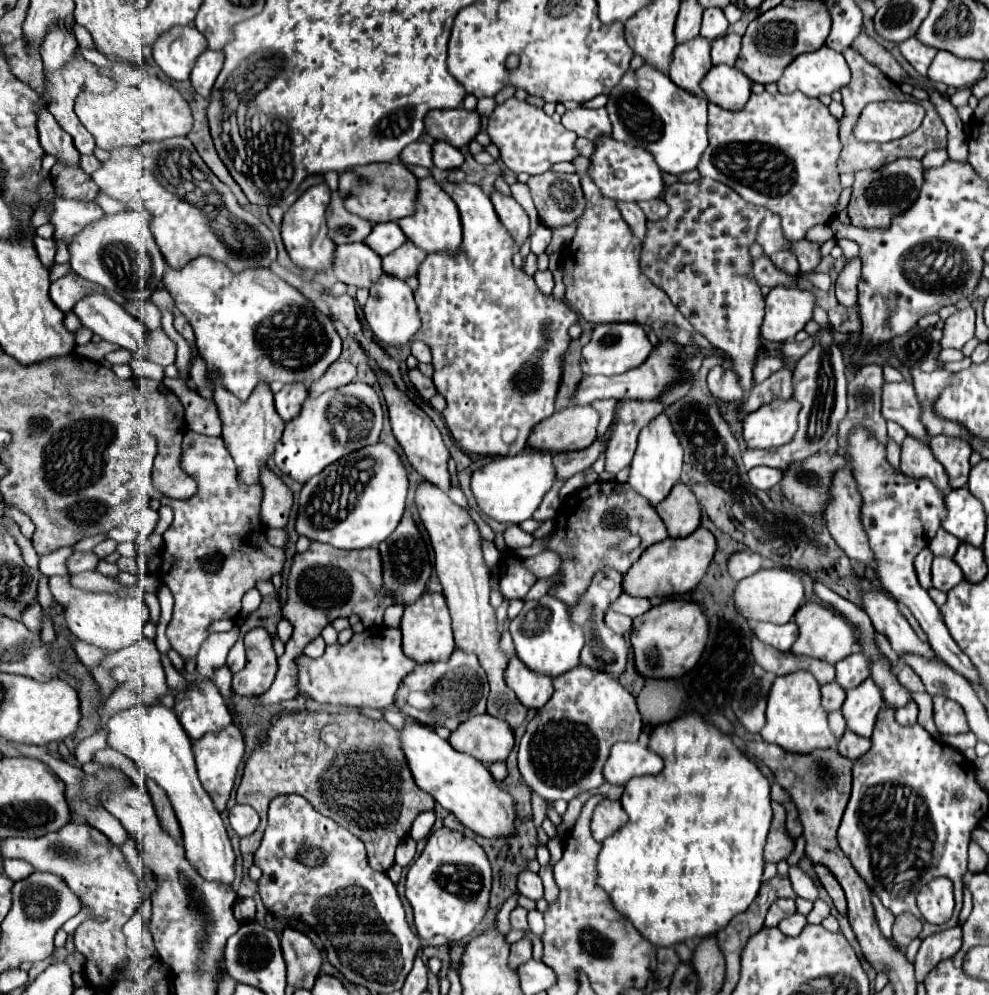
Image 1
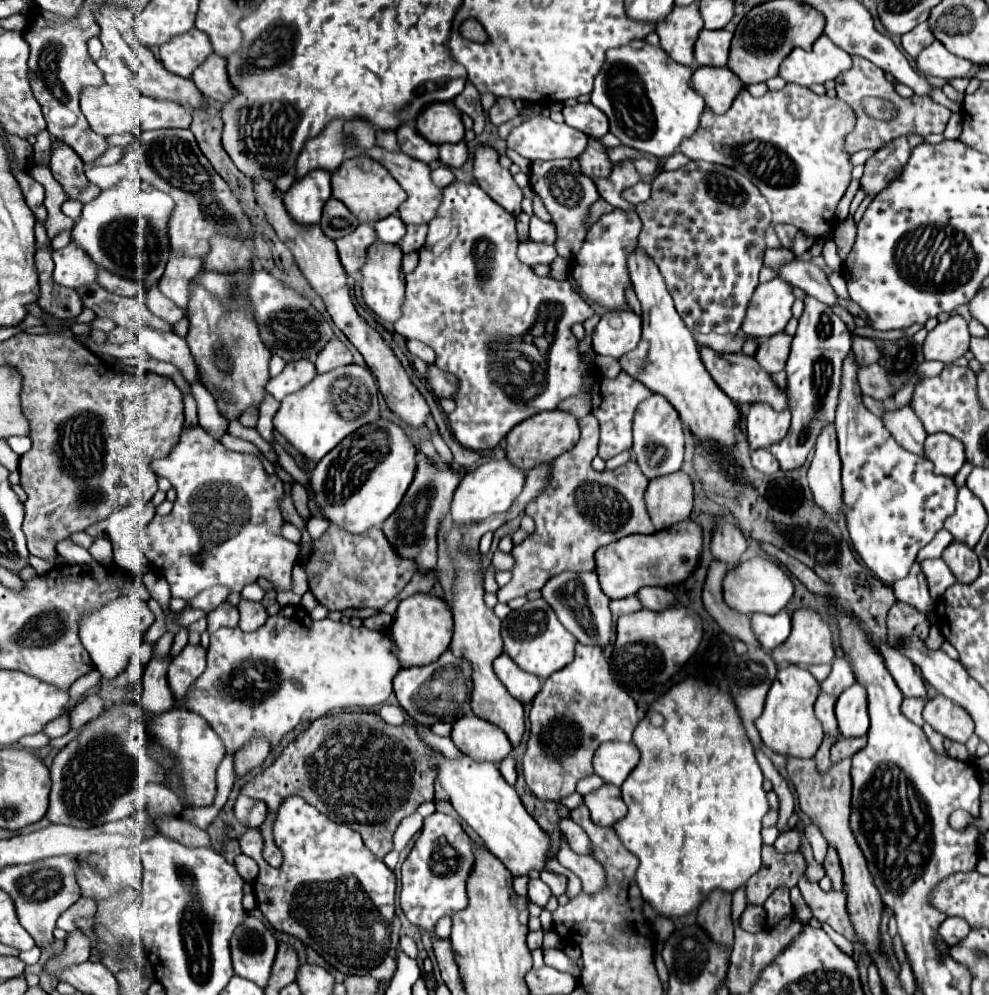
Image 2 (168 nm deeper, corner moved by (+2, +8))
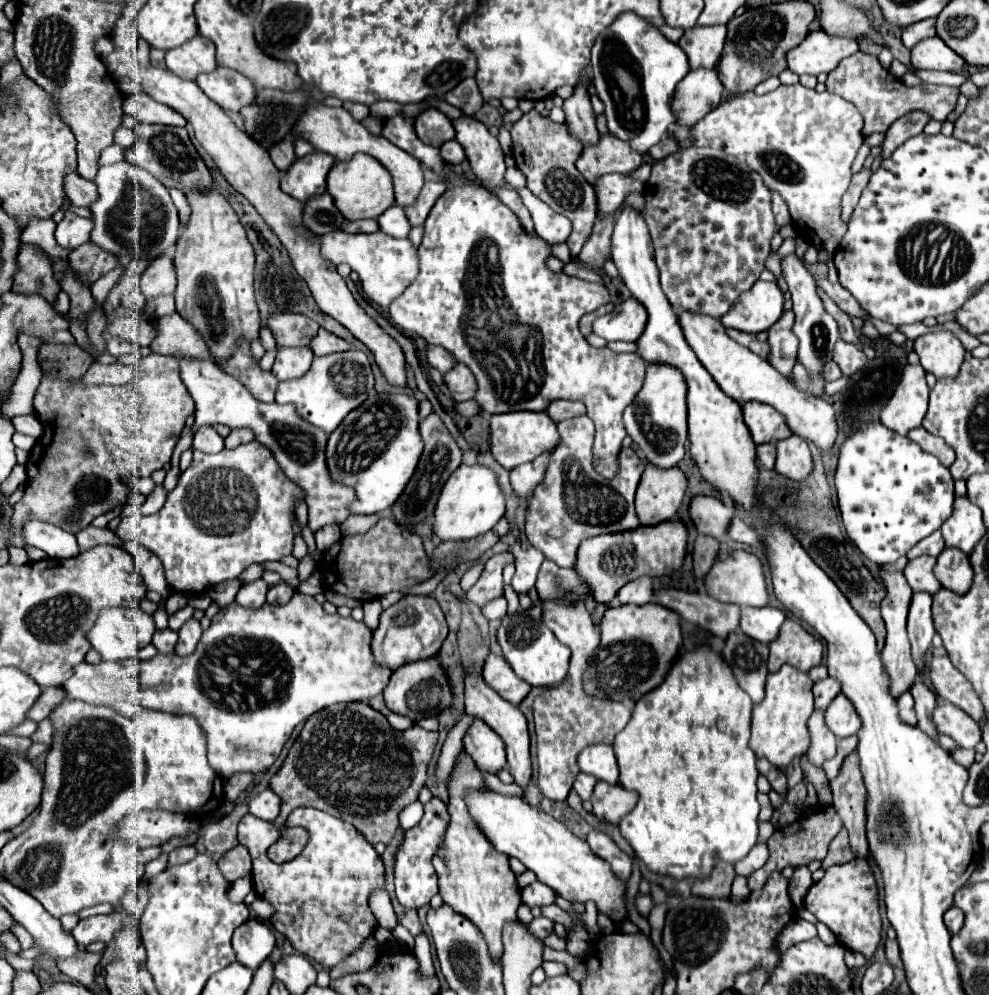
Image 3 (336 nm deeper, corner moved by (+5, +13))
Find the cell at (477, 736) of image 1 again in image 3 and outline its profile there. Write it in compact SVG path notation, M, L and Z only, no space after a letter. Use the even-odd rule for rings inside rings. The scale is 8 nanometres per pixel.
M479 718L467 730L467 734L463 738L463 748L465 748L465 752L469 752L473 756L475 764L483 772L497 774L499 770L503 770L507 766L503 740Z

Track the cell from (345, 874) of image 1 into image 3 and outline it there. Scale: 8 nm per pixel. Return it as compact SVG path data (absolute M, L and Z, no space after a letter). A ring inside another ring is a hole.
M297 808L289 814L285 826L303 826L311 834L305 850L289 862L275 864L267 858L267 848L278 840L280 831L277 826L251 814L239 822L239 844L247 846L253 858L251 876L255 892L275 906L275 914L269 918L273 928L279 930L297 952L331 968L373 934L377 920L367 900L373 890L385 888L385 868L375 848L359 830L327 812ZM249 818L253 818L253 826L247 826Z

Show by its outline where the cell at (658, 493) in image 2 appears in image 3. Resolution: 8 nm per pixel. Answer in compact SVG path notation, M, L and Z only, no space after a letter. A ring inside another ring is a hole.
M649 464L641 476L635 510L643 526L671 520L685 496L687 478L679 468L655 468Z

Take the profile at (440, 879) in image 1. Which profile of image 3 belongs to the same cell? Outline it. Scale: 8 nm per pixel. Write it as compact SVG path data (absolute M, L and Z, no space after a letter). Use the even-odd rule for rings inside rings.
M431 798L425 804L425 814L421 818L421 822L417 826L413 826L411 830L407 830L405 836L405 844L399 848L397 852L397 864L395 864L395 892L399 902L405 908L419 908L429 904L429 900L437 894L437 872L431 864L433 854L437 852L439 844L443 842L443 834L447 828L447 806L445 802L441 802L439 798Z

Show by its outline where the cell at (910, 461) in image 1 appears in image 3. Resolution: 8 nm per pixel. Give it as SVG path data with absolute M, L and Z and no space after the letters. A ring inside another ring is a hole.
M907 364L907 368L903 368L903 376L895 394L881 410L881 422L889 430L905 436L911 428L921 426L921 420L927 412L927 398L929 386L925 382L923 366Z

